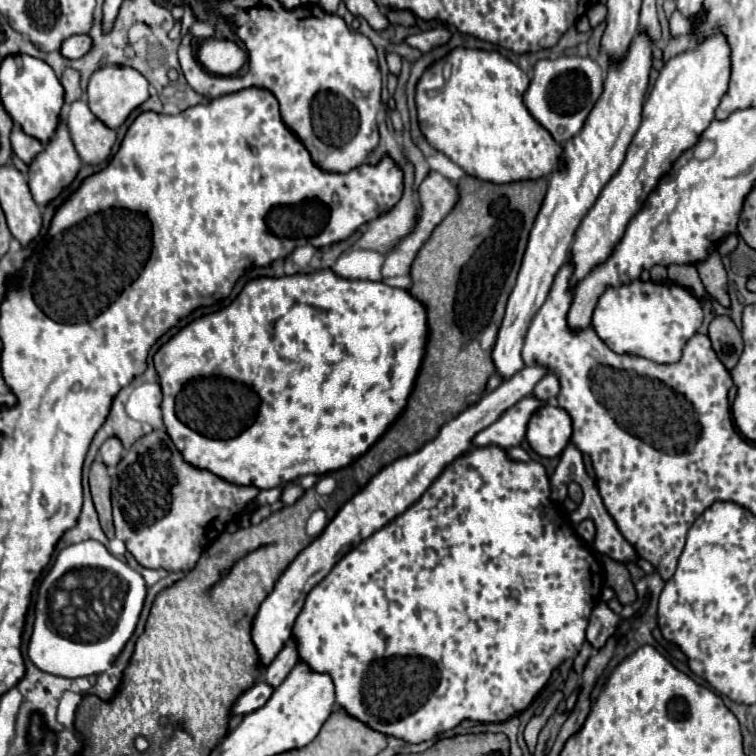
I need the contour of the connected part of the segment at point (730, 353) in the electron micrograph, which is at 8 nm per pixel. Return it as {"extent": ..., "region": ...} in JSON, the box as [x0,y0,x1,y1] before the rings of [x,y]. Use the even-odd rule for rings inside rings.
{"extent":[707,316,743,370],"region":[[[715,316],[709,324],[707,336],[713,344],[717,358],[723,362],[723,366],[727,370],[733,370],[733,366],[737,364],[737,360],[743,352],[743,338],[741,338],[741,332],[731,322],[731,318]]]}

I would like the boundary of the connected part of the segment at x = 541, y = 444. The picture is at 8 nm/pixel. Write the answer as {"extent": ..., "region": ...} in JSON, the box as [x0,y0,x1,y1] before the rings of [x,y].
{"extent":[527,404,571,456],"region":[[[553,404],[541,406],[529,420],[527,440],[539,456],[559,456],[571,440],[571,416]]]}

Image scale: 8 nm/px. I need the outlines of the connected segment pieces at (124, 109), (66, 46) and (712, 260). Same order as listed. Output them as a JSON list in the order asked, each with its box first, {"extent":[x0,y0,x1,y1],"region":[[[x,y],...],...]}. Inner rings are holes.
[{"extent":[87,66,149,128],"region":[[[103,66],[99,68],[87,86],[87,96],[89,96],[89,108],[91,112],[109,128],[119,128],[127,116],[141,106],[147,98],[149,98],[149,82],[145,80],[145,76],[141,76],[139,72],[135,72],[135,68],[127,68],[127,66]]]},{"extent":[61,34,93,58],"region":[[[81,34],[81,36],[71,36],[71,38],[67,38],[67,40],[63,42],[61,54],[63,54],[65,58],[81,58],[81,56],[85,56],[91,48],[93,48],[91,36]]]},{"extent":[697,252,731,308],"region":[[[713,252],[709,256],[709,260],[697,264],[697,272],[699,272],[699,278],[701,278],[707,294],[713,300],[717,300],[723,308],[729,308],[731,298],[727,292],[727,270],[721,262],[721,256],[717,252]]]}]

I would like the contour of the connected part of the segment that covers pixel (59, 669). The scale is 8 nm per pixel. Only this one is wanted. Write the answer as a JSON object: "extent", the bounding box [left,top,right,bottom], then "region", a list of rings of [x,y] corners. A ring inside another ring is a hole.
{"extent":[27,540,147,678],"region":[[[85,540],[65,546],[39,584],[27,656],[39,670],[63,678],[105,672],[133,636],[145,596],[147,584],[141,572],[111,556],[101,542]],[[91,596],[101,598],[103,606],[83,604]]]}

